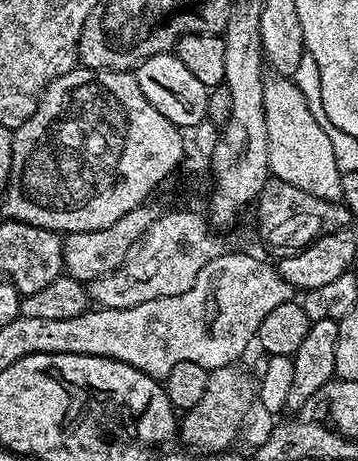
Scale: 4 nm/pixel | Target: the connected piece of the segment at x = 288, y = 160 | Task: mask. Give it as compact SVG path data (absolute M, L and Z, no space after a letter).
M290 78L267 79L264 84L264 118L268 126L268 162L273 179L283 180L300 190L308 190L308 194L316 194L316 198L341 201L340 182L342 173L336 166L336 153L332 150L332 141L324 134L324 126L316 122L314 109L308 106L304 94L294 85Z

